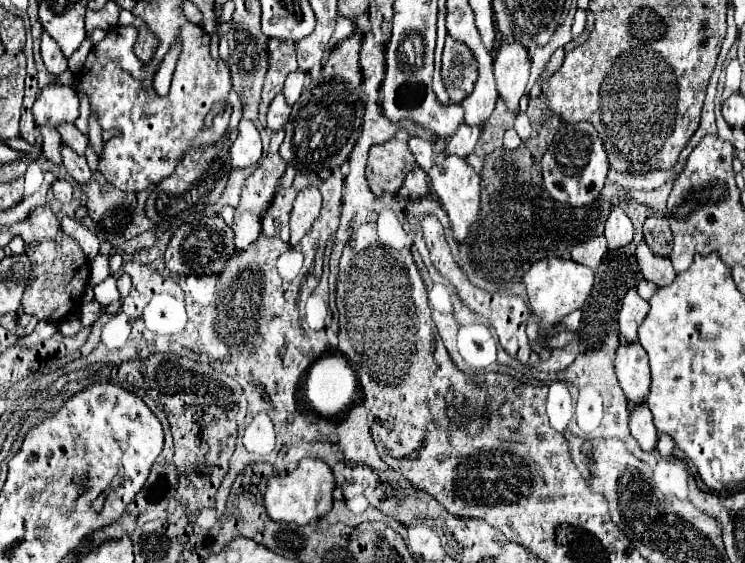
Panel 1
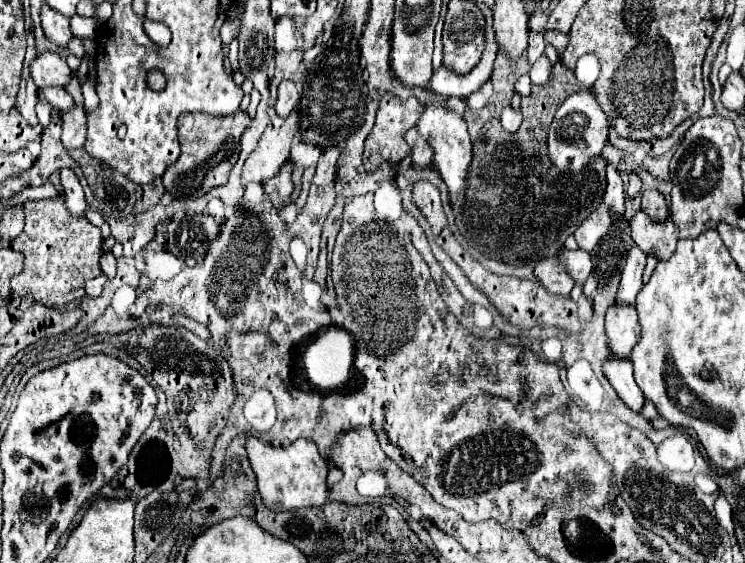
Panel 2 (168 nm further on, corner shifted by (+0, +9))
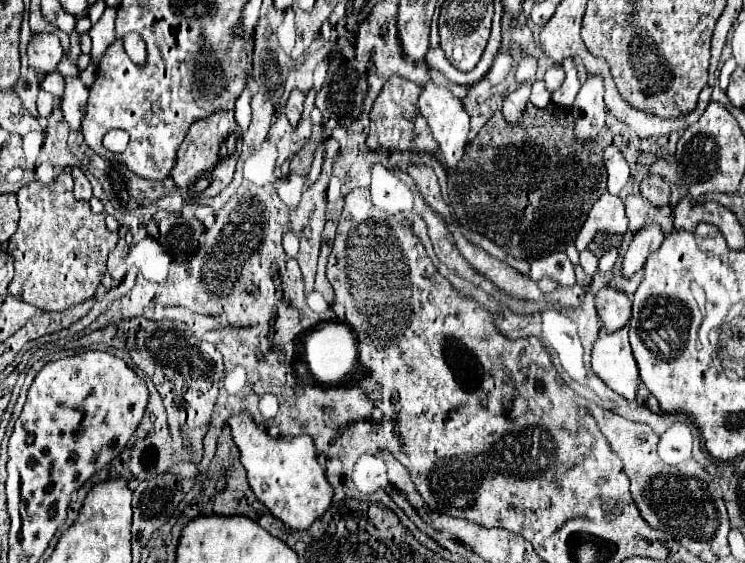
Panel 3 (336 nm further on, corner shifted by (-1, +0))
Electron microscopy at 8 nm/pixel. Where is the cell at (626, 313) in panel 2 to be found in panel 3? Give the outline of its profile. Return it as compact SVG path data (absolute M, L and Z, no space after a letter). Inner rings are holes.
M605 287L597 293L595 305L597 305L597 313L601 317L601 325L603 325L605 333L615 333L615 331L623 329L631 319L629 297L611 287Z

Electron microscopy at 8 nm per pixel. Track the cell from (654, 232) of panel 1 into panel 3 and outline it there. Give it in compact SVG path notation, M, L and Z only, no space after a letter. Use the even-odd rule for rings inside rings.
M649 175L641 181L641 197L655 207L669 205L669 183L659 175Z

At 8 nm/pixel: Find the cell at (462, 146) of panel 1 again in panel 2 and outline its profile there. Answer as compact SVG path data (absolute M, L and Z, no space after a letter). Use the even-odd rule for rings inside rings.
M488 80L488 84L484 84L484 88L480 88L480 92L474 92L472 96L468 96L468 106L470 106L470 110L480 110L486 102L488 102L488 98L492 96L492 82Z

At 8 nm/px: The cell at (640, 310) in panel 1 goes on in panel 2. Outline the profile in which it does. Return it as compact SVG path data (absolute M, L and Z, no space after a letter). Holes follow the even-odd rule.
M634 246L628 252L626 258L626 266L622 270L622 280L620 280L620 288L618 288L618 300L626 302L626 304L634 304L636 302L636 294L642 288L642 272L646 266L646 254Z

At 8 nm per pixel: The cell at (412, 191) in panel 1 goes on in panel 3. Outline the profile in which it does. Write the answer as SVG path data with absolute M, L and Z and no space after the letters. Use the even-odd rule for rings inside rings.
M417 117L413 135L415 135L415 153L429 153L429 155L437 153L437 141L433 141L433 135L429 133L425 119Z

